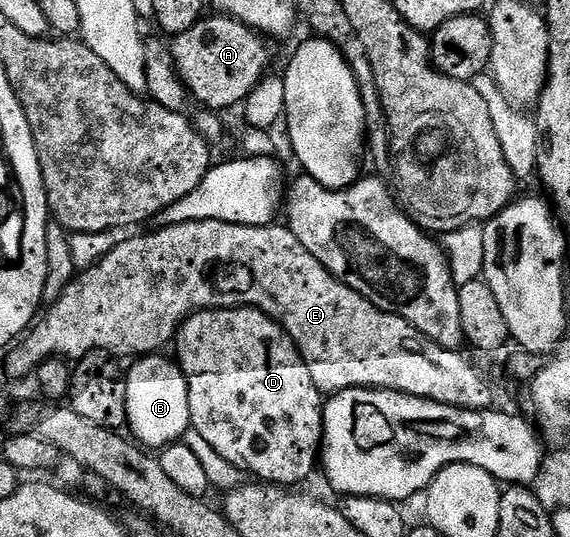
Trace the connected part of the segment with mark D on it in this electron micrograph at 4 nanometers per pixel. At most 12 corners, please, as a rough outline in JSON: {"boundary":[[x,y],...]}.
{"boundary":[[255,307],[196,311],[190,428],[284,489],[317,471],[323,392]]}

